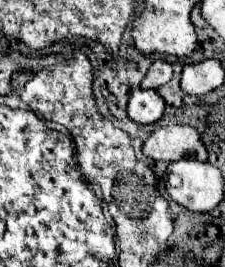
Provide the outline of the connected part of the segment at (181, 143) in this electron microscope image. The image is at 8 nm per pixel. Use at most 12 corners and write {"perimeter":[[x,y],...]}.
{"perimeter":[[190,125],[152,131],[142,153],[166,163],[206,161],[204,143]]}

